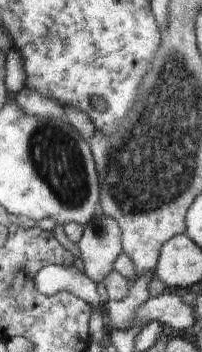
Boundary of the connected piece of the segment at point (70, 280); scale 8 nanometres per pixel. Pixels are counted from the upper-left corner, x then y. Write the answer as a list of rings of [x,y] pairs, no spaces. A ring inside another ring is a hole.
[[[47,265],[34,278],[37,290],[44,295],[57,295],[67,291],[87,301],[92,307],[101,305],[97,284],[76,267],[63,265]]]

